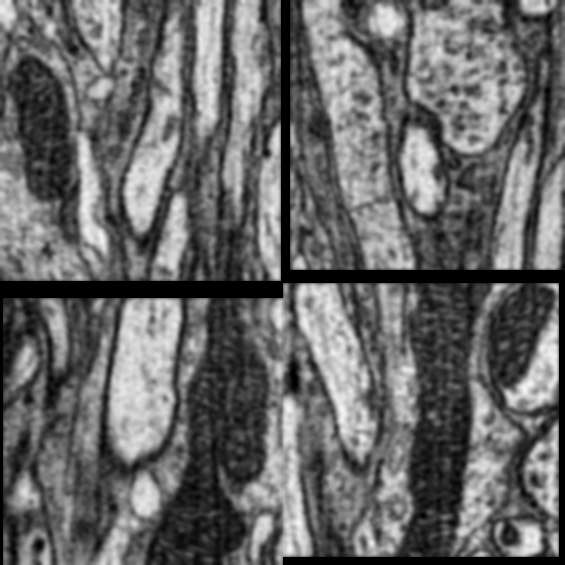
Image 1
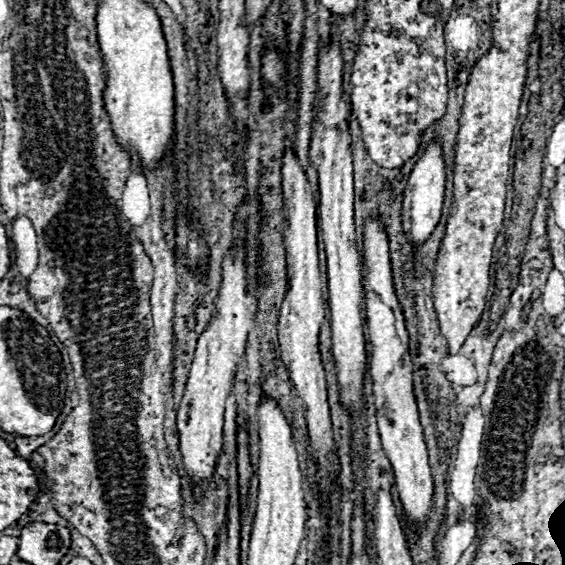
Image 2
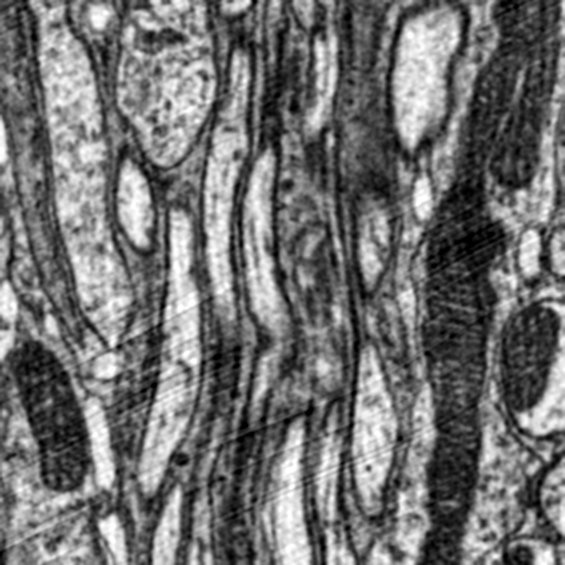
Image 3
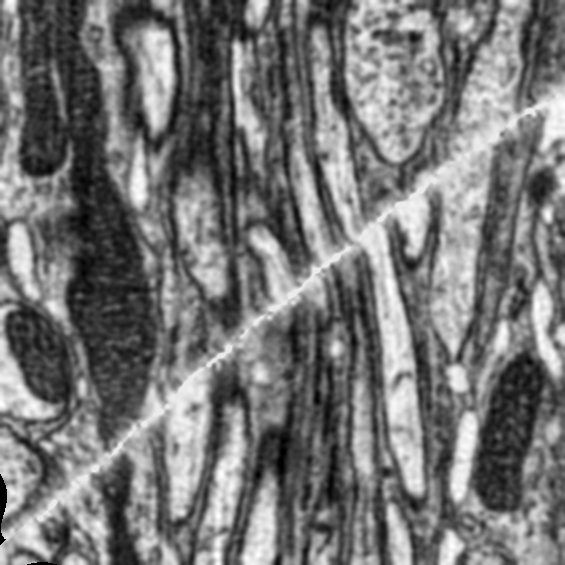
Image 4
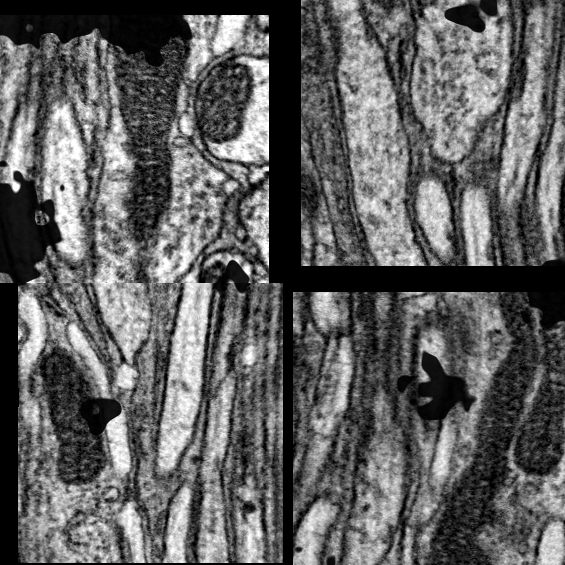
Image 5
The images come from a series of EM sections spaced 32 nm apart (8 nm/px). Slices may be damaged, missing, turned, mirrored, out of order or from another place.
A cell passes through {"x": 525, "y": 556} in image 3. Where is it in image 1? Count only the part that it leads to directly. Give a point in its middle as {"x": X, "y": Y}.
{"x": 519, "y": 540}

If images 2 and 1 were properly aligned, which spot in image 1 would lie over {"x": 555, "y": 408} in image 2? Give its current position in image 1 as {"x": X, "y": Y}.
{"x": 3, "y": 122}

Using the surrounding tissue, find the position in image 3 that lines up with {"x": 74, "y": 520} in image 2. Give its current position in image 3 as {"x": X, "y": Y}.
{"x": 500, "y": 534}

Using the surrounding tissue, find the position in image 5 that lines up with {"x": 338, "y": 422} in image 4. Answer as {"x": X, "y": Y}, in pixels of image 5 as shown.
{"x": 242, "y": 419}

